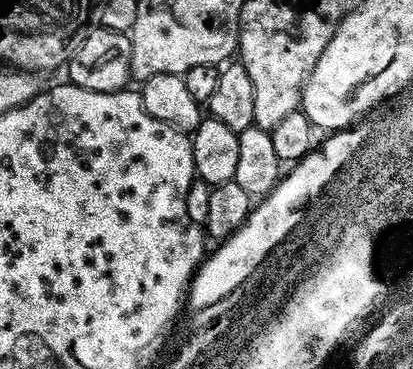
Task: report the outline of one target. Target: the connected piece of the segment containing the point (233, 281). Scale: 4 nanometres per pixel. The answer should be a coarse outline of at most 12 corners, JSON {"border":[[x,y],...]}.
{"border":[[329,134],[196,268],[195,312],[243,288],[265,252],[363,139]]}

